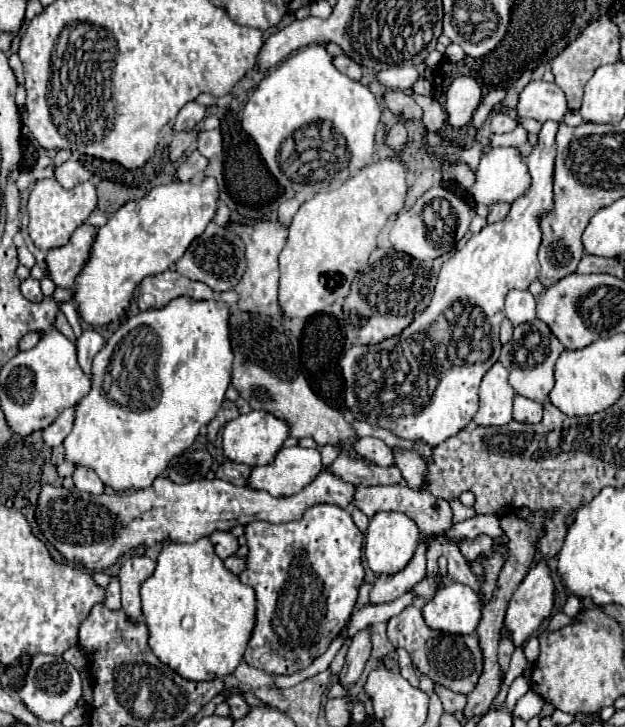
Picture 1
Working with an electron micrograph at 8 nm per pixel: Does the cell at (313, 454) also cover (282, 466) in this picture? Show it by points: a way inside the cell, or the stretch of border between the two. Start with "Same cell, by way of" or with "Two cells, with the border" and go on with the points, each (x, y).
Same cell, by way of (282, 465)

